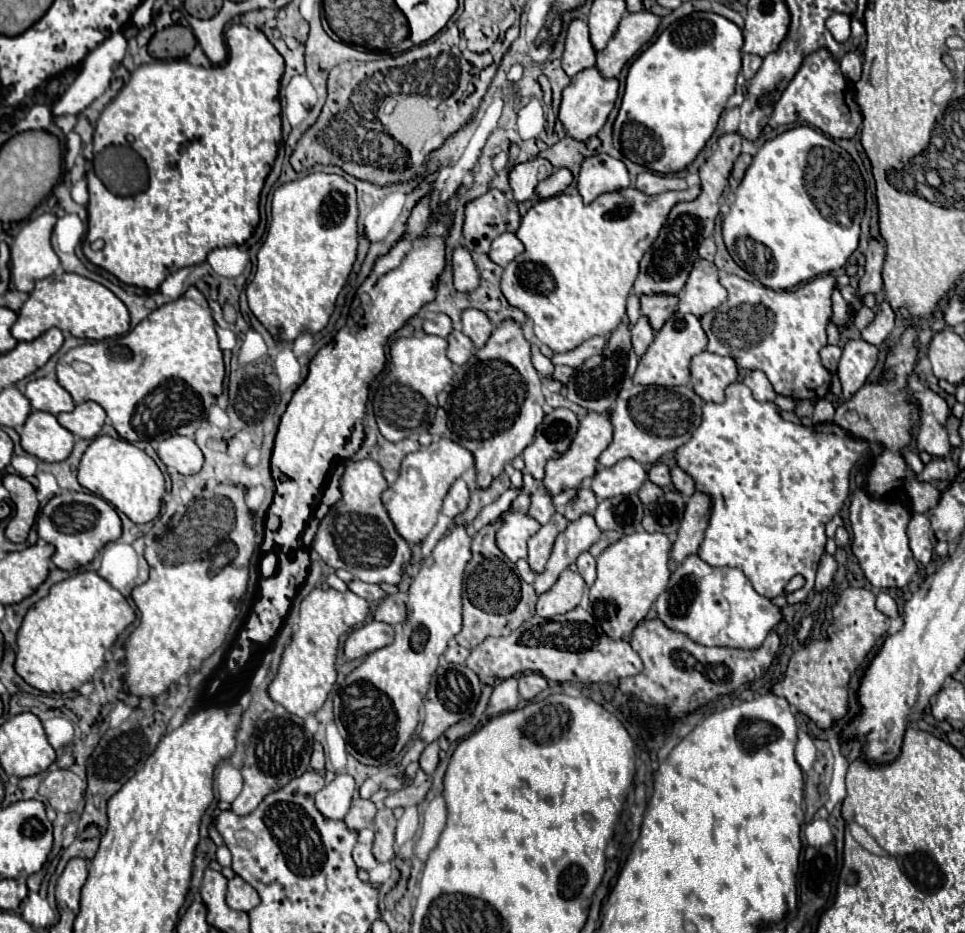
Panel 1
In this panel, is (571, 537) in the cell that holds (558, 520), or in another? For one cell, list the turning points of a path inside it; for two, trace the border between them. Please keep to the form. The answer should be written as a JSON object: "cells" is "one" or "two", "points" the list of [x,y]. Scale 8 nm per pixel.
{"cells":"two","points":[[537,575],[540,575],[545,570],[546,564],[552,555],[556,538],[558,534],[566,530],[569,521]]}

